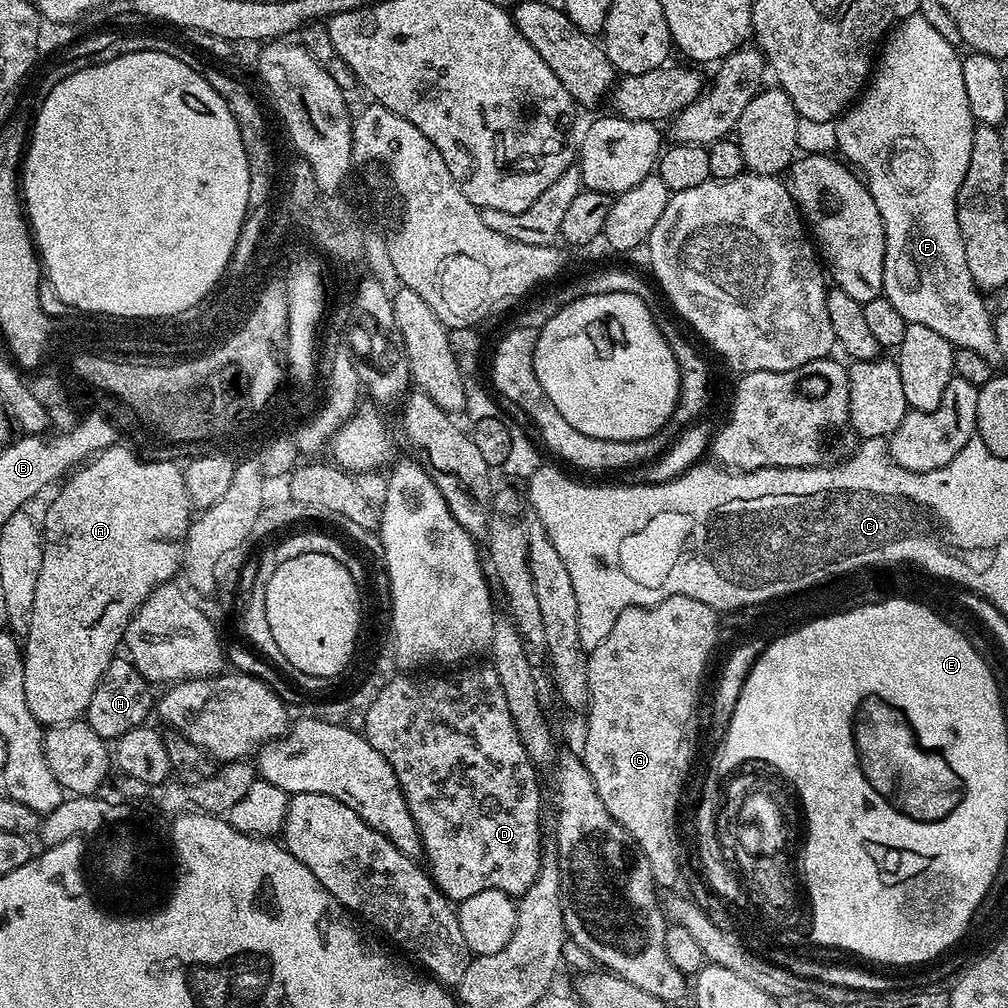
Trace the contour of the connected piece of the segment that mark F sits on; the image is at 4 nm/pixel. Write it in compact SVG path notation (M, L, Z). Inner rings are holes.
M919 14L901 20L887 33L882 44L882 51L875 61L874 71L871 73L866 87L861 91L855 103L835 121L837 128L836 147L839 155L849 165L855 166L862 173L870 194L874 198L874 206L878 206L878 214L882 214L884 241L886 242L882 295L890 302L890 306L894 306L894 310L898 310L898 314L902 314L902 318L909 324L930 326L930 330L942 334L942 338L951 342L953 349L974 350L974 354L981 355L982 358L986 358L986 362L996 366L1002 361L1002 350L998 346L994 316L993 313L988 313L988 308L984 305L983 298L985 299L985 297L982 295L981 289L972 283L970 266L966 266L966 246L962 242L962 230L958 230L956 199L958 198L958 190L962 186L962 178L966 178L966 166L970 166L970 146L974 146L974 130L977 123L970 114L970 102L966 102L966 86L962 82L962 66L960 65L962 56L956 51L958 51L957 45L946 42L946 38L942 38L942 34L938 34L938 30L934 30L934 26L930 26L930 22L926 22L926 18L922 18Z

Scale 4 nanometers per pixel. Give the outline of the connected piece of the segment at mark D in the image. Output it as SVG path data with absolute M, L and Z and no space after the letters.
M490 666L484 668L468 668L461 676L420 676L424 674L393 675L386 686L374 698L370 710L364 719L363 736L390 762L394 774L398 778L398 786L402 786L402 794L406 798L406 806L410 806L420 835L420 846L423 859L428 859L426 871L440 889L443 896L453 902L470 898L470 894L482 894L482 890L502 890L507 896L519 898L526 890L530 890L530 882L538 878L540 869L540 780L536 777L537 765L533 764L524 743L520 741L518 730L510 718L510 706L506 706L506 694L502 690L502 682L498 674Z

